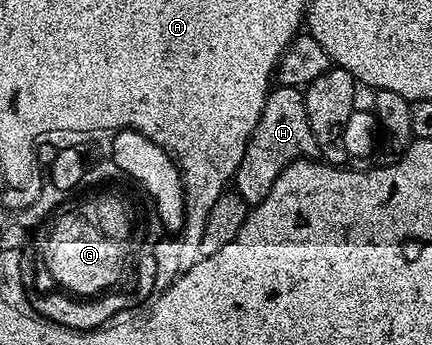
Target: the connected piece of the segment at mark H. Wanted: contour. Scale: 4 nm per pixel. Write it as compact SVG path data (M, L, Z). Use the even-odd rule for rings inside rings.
M273 86L266 97L262 117L244 150L242 161L236 170L234 190L250 205L263 201L270 193L274 181L296 159L315 156L318 144L306 117L304 92L299 87Z

